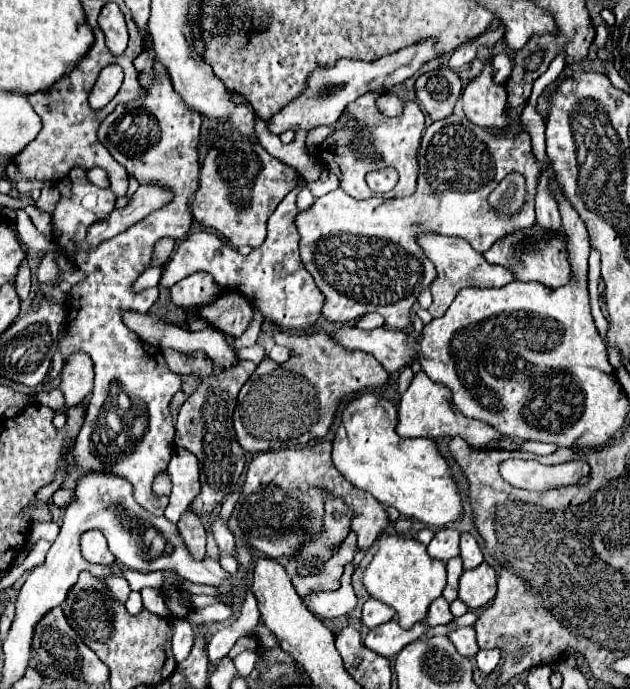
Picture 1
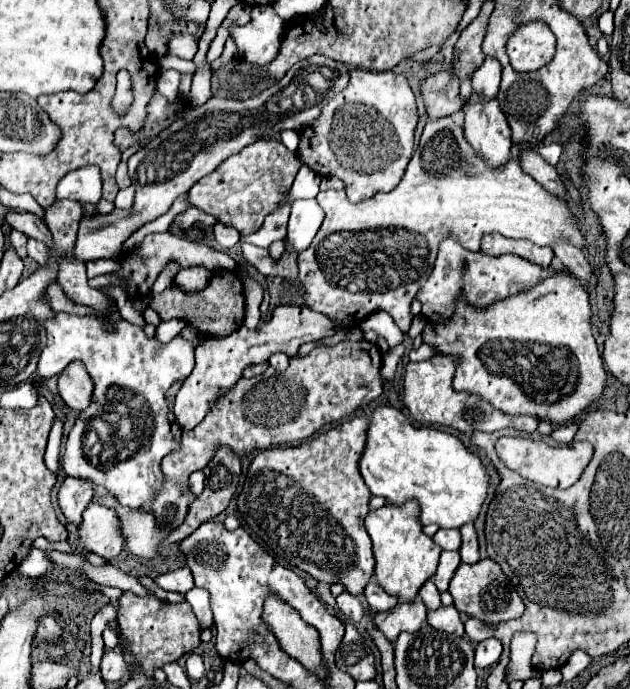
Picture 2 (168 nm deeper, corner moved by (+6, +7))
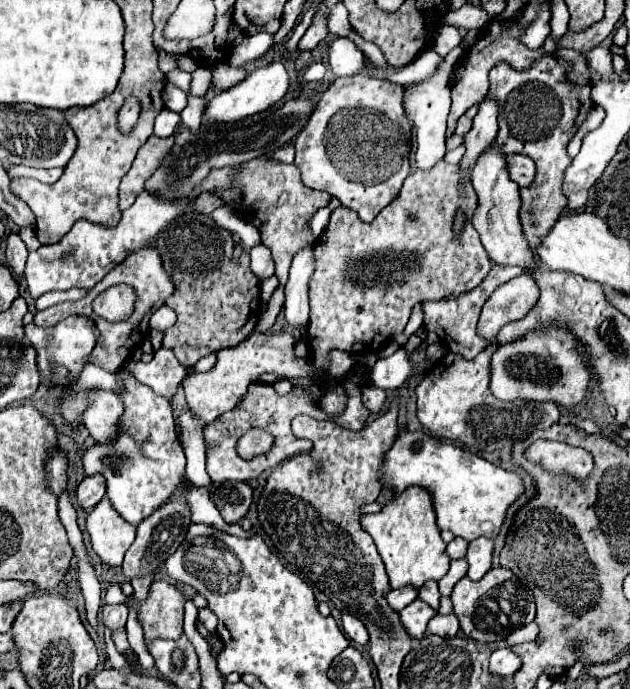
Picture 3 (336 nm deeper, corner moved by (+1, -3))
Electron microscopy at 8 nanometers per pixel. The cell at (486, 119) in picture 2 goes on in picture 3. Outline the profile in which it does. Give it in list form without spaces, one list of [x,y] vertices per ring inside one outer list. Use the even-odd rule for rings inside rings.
[[[494,146],[494,150],[485,150],[482,156],[478,158],[474,166],[471,182],[478,196],[478,208],[472,216],[472,224],[480,234],[480,240],[494,264],[502,266],[528,266],[538,262],[532,258],[528,242],[522,234],[520,226],[520,194],[518,194],[518,184],[514,184],[506,170],[504,170],[504,154]]]

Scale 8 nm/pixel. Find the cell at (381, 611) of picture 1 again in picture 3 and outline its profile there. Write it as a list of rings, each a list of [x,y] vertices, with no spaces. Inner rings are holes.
[[[404,586],[404,588],[392,590],[392,592],[386,596],[386,600],[388,600],[388,604],[390,604],[396,612],[400,612],[400,610],[406,608],[416,596],[418,596],[418,590],[416,590],[414,586]]]

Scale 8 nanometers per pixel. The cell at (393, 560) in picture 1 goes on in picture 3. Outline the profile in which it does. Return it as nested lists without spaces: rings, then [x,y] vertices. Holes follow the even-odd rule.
[[[410,486],[402,494],[392,496],[380,512],[362,514],[360,524],[376,544],[378,554],[386,564],[392,588],[400,588],[406,584],[420,588],[426,580],[440,580],[448,572],[450,556],[446,554],[446,544],[440,538],[434,502],[428,490]]]

